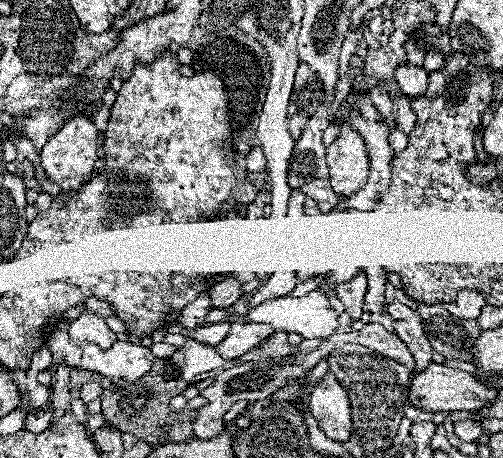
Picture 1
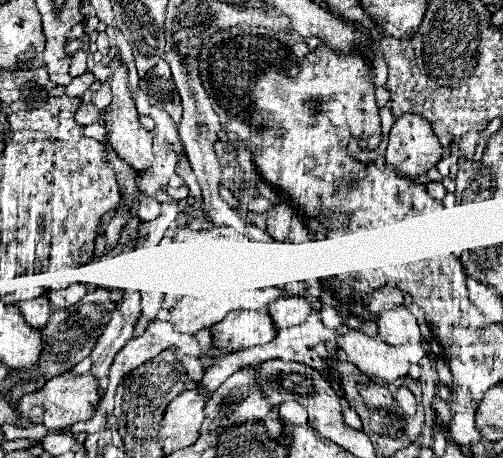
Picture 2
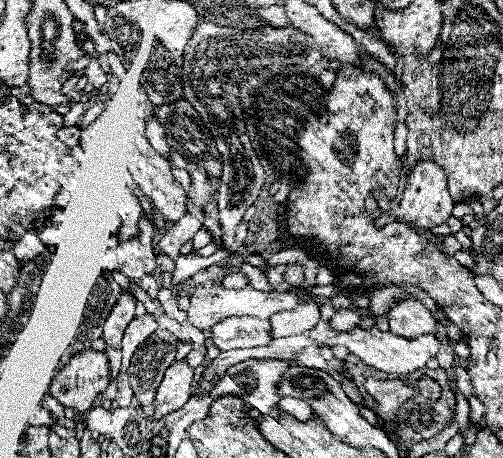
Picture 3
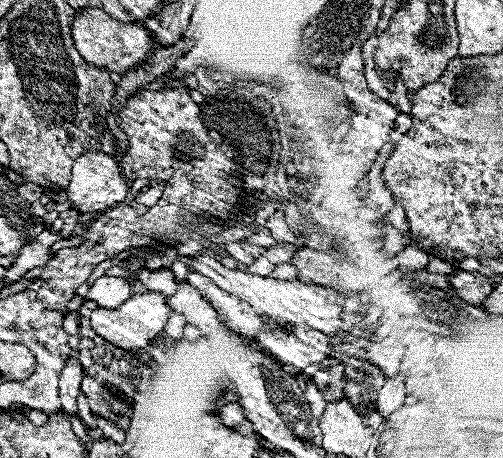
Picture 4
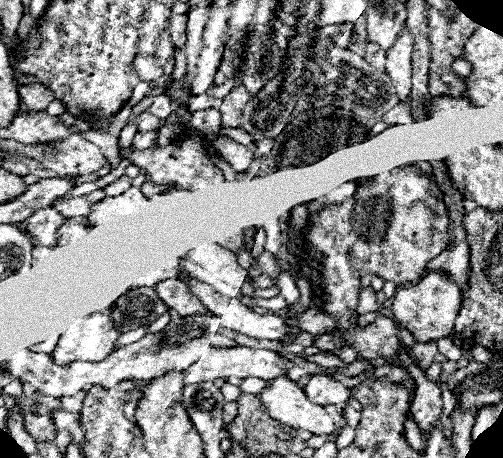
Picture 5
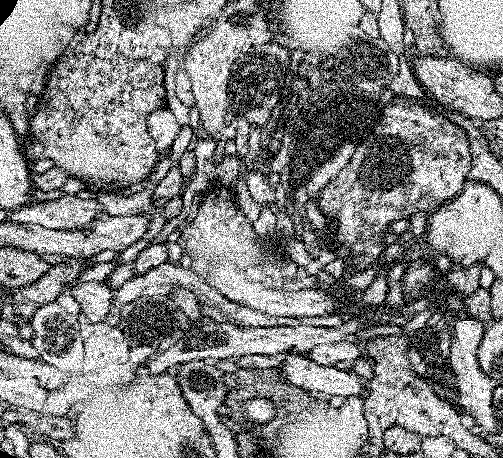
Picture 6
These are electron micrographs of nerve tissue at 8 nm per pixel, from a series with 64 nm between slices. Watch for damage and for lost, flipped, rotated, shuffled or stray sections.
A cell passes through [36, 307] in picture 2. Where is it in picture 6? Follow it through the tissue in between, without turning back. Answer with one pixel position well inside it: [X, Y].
[68, 213]

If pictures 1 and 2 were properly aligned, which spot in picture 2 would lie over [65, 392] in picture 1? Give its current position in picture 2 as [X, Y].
[426, 410]

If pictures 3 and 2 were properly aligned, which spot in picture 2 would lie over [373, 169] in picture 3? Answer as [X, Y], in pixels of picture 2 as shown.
[353, 117]

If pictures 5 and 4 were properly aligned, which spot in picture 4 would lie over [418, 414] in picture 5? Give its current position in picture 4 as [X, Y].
[35, 263]

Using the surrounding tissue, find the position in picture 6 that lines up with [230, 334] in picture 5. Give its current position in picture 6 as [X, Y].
[263, 317]

